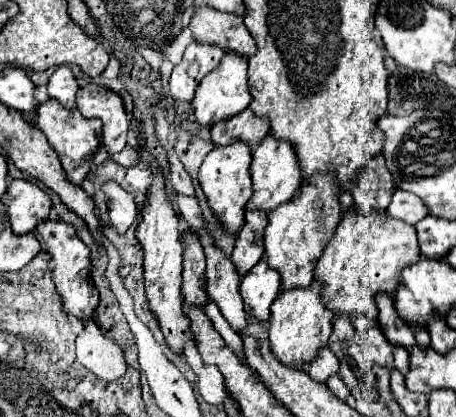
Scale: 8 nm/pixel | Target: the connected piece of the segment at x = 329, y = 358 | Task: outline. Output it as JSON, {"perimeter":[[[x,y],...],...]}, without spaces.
{"perimeter":[[[323,348],[319,352],[319,356],[311,362],[309,376],[311,376],[311,380],[325,384],[329,376],[337,374],[337,370],[339,370],[339,360],[335,358],[335,354],[329,348]]]}

